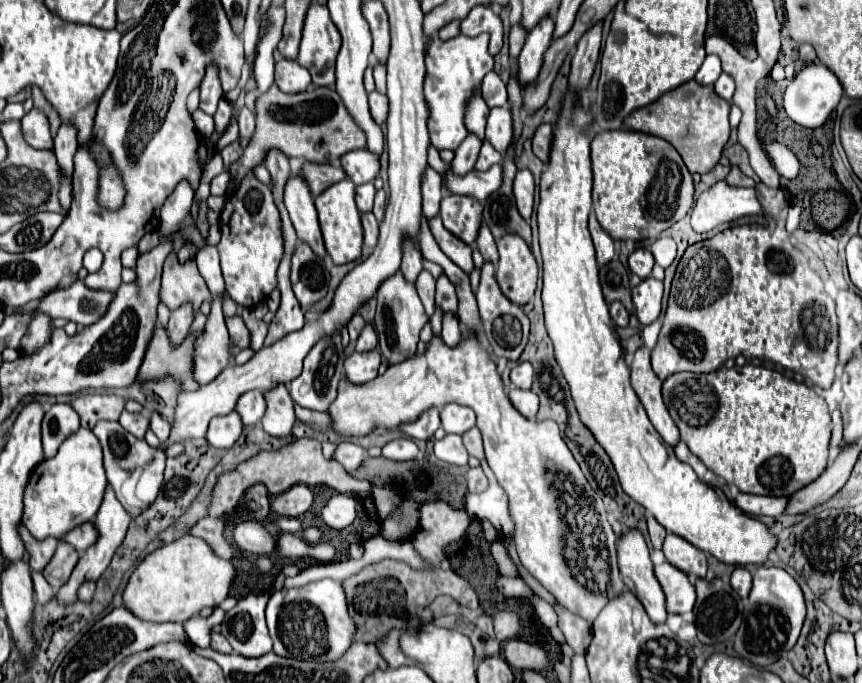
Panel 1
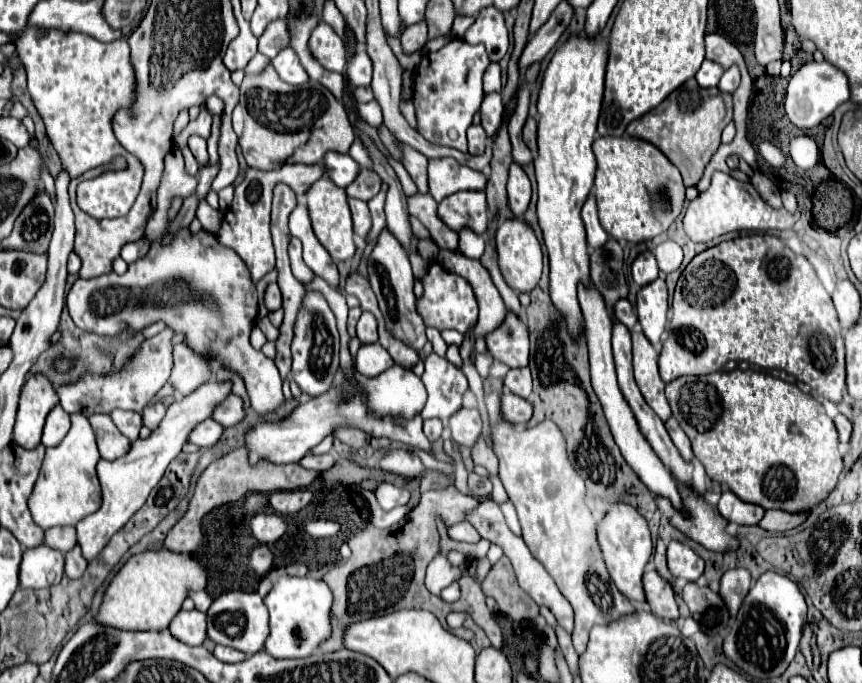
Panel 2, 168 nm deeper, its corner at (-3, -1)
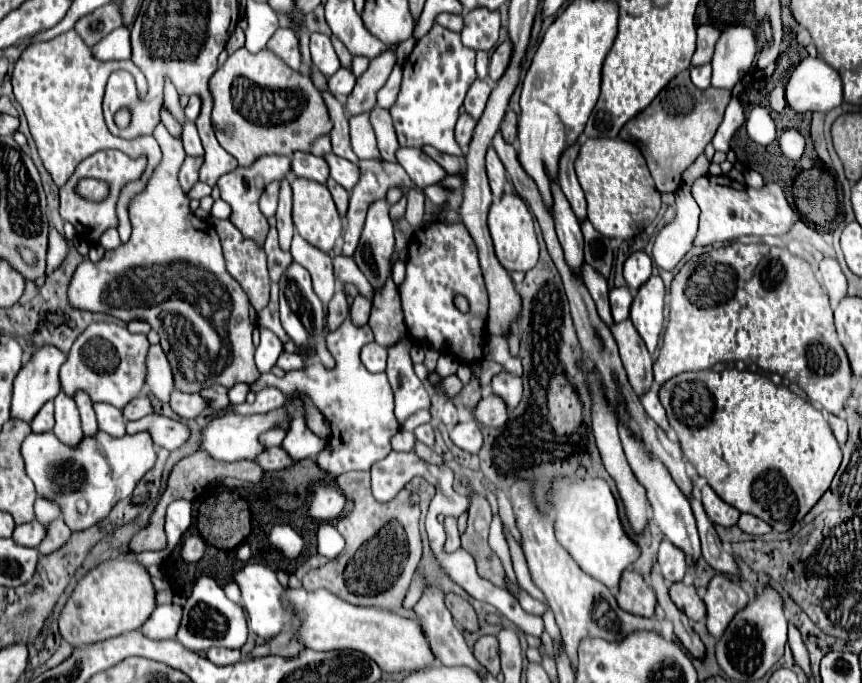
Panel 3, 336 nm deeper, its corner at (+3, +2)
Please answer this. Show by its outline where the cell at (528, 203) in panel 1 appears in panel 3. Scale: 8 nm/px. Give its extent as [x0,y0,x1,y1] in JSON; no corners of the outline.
[485,148,507,200]

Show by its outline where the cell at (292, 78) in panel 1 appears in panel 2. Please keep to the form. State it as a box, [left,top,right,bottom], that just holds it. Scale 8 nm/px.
[271,47,309,85]

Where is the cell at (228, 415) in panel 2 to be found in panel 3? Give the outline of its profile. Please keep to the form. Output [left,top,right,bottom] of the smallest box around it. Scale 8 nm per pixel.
[169,392,209,420]

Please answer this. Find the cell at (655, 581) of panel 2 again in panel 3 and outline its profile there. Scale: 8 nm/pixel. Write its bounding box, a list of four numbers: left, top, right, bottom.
[615,570,657,618]

